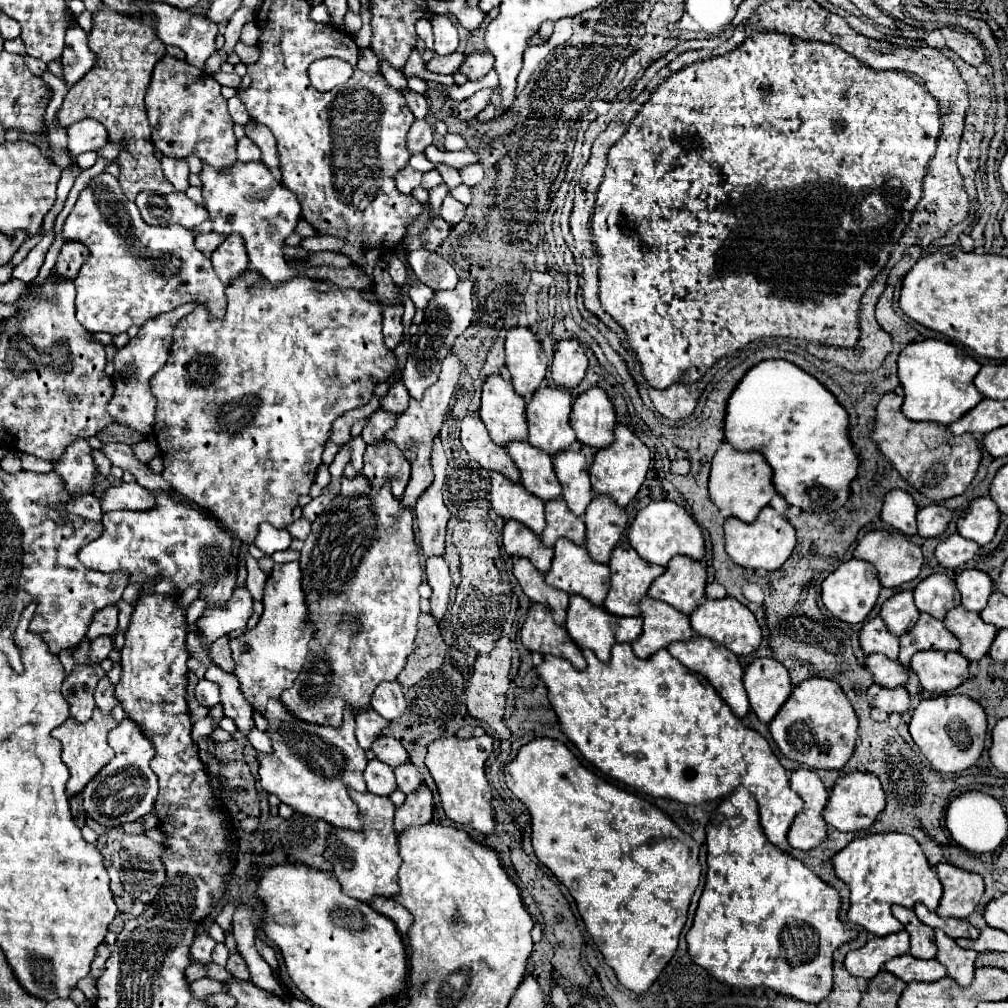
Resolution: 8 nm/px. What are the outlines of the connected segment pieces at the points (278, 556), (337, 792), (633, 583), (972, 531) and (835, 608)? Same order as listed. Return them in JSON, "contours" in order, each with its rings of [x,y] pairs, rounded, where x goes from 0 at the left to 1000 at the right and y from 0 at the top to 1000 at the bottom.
{"contours":[[[[283,545],[283,547],[275,547],[269,551],[269,555],[273,559],[287,559],[287,557],[295,557],[297,555],[297,547],[291,547],[291,545]]],[[[269,693],[263,713],[267,715],[265,729],[273,745],[269,749],[257,749],[259,781],[297,807],[320,813],[330,820],[358,824],[360,816],[356,814],[356,803],[344,787],[344,783],[364,785],[360,773],[364,751],[352,733],[352,707],[342,705],[338,723],[316,721],[293,713],[277,693]]],[[[612,541],[604,555],[606,580],[598,602],[614,612],[634,610],[634,596],[642,588],[648,574],[660,568],[658,563],[642,559],[628,543]]],[[[983,493],[965,495],[959,509],[949,517],[949,527],[957,535],[965,535],[971,541],[977,541],[985,535],[989,521],[993,517],[993,509],[989,499]]],[[[844,555],[834,559],[814,580],[814,592],[818,602],[838,618],[854,618],[870,598],[874,586],[874,578],[870,572],[870,564],[854,555]]]]}

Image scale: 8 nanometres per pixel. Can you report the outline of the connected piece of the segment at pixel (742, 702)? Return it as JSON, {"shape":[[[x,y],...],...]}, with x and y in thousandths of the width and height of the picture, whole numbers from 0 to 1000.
{"shape":[[[688,632],[686,636],[670,636],[668,640],[662,640],[662,646],[674,654],[680,662],[684,662],[686,666],[691,666],[693,670],[699,670],[703,674],[703,678],[711,684],[711,688],[717,691],[717,695],[727,703],[727,707],[731,711],[739,711],[743,705],[743,695],[741,695],[741,688],[737,682],[737,662],[731,654],[729,648],[725,648],[721,642],[699,634],[699,632]]]}

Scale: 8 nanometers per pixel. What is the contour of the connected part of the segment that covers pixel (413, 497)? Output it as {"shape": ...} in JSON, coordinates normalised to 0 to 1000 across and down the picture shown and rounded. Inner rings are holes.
{"shape":[[[443,352],[441,358],[439,358],[436,378],[422,388],[422,394],[418,398],[408,396],[404,408],[394,412],[392,424],[382,430],[382,438],[392,439],[398,445],[398,449],[404,453],[404,457],[408,459],[408,475],[406,475],[406,481],[404,481],[404,485],[400,489],[400,495],[398,495],[398,501],[402,501],[404,505],[410,505],[410,501],[414,499],[414,493],[418,493],[418,489],[430,479],[428,443],[430,443],[430,438],[436,432],[439,416],[443,412],[443,404],[445,404],[445,398],[449,394],[449,388],[451,388],[453,376],[455,376],[455,368],[457,368],[455,356],[451,352]]]}

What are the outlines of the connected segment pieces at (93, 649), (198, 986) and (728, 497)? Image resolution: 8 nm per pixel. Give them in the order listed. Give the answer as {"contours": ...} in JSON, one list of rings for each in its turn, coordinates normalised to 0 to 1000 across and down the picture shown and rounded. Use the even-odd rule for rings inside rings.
{"contours":[[[[96,632],[90,636],[90,642],[88,642],[88,658],[100,658],[102,654],[108,652],[108,646],[110,646],[110,634],[108,632]]],[[[203,969],[203,971],[197,971],[197,973],[191,973],[189,981],[191,981],[191,987],[193,987],[195,991],[203,991],[205,987],[209,987],[209,985],[213,985],[213,983],[215,983],[215,985],[221,985],[221,983],[225,983],[221,975],[213,973],[213,971],[207,971],[207,969]]],[[[721,438],[713,443],[713,447],[707,453],[705,461],[705,473],[703,473],[703,491],[705,497],[717,505],[723,507],[727,513],[747,519],[751,509],[763,501],[763,497],[771,491],[767,481],[767,469],[759,453],[751,447],[733,447],[727,445]]]]}

